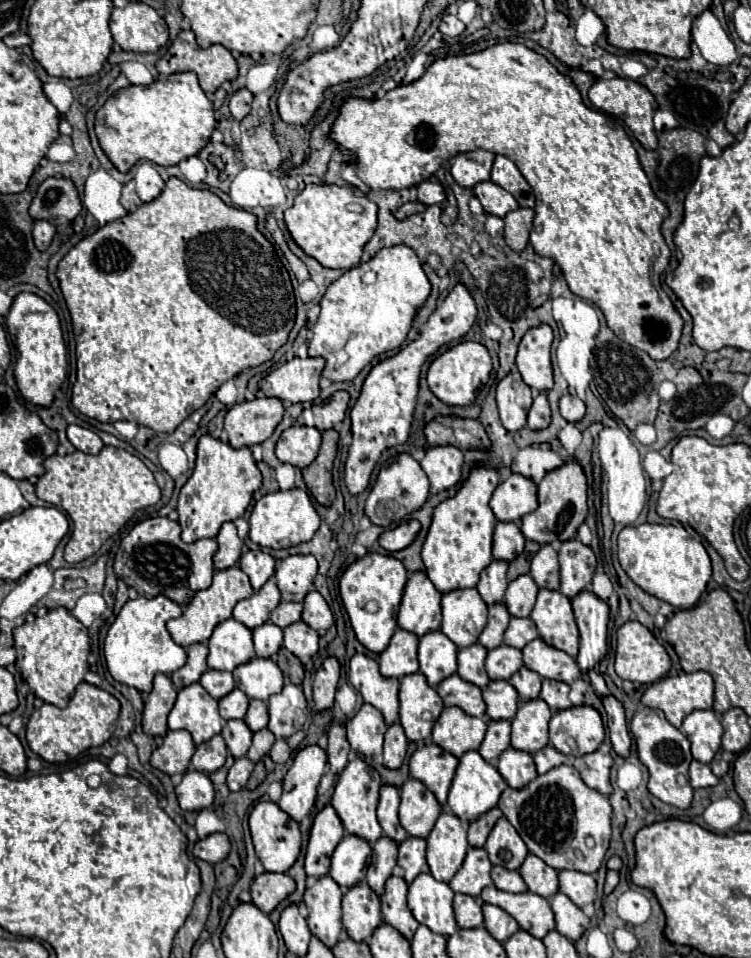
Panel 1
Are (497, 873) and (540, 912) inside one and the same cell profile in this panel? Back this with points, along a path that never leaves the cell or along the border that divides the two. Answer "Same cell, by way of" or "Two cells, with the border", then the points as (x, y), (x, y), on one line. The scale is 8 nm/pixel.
Two cells, with the border (493, 885), (496, 888), (498, 888), (499, 891), (511, 892), (511, 895), (518, 895), (528, 891)

